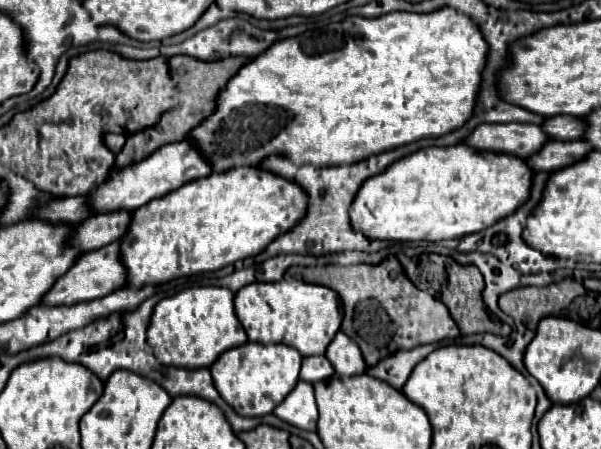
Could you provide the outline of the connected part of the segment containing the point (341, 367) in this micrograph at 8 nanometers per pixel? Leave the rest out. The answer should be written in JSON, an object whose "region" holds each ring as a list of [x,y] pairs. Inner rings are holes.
{"region":[[[342,331],[334,337],[330,347],[326,349],[326,357],[332,363],[336,375],[340,375],[340,377],[362,375],[368,369],[358,345],[350,337],[346,337]]]}

